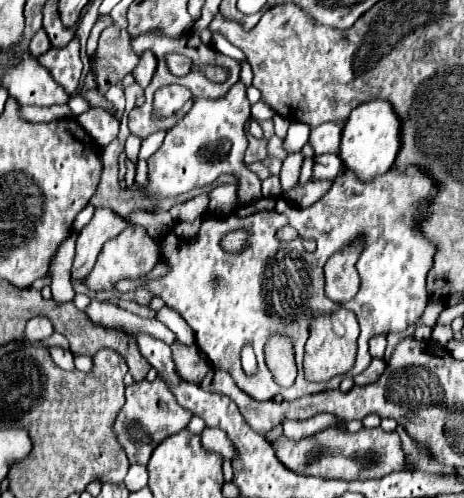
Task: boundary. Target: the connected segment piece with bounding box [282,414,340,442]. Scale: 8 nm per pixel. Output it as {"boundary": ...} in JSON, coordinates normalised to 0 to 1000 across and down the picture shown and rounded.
{"boundary":[[[690,831],[690,835],[677,835],[668,843],[647,843],[647,847],[629,847],[629,843],[612,843],[608,847],[608,863],[612,863],[612,876],[642,888],[651,880],[664,880],[707,855],[728,855],[733,847],[724,847],[711,831]]]}

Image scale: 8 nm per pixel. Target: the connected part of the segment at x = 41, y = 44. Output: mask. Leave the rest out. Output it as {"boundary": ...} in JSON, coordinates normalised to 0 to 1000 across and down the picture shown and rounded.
{"boundary":[[[86,60],[86,64],[65,80],[65,108],[82,116],[82,112],[91,112],[95,104],[103,104],[103,96],[108,96],[108,80],[103,80],[99,64]]]}

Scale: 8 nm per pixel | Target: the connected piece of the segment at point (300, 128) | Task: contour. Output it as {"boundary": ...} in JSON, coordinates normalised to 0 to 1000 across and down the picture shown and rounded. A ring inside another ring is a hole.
{"boundary":[[[625,245],[625,257],[621,257],[621,273],[612,281],[612,297],[629,309],[629,305],[642,305],[651,301],[651,293],[664,285],[668,277],[668,253],[655,249],[655,245]]]}

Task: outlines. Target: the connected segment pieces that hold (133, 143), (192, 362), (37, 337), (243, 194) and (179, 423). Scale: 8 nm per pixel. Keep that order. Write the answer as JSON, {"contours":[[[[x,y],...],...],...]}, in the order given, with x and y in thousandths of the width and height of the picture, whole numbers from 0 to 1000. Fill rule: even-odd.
{"contours":[[[[280,269],[276,281],[272,281],[267,305],[272,305],[272,313],[276,313],[276,321],[280,321],[284,329],[297,329],[297,301],[302,301],[302,289],[306,289],[306,277],[302,277],[302,273],[289,273],[289,269]]],[[[379,683],[371,691],[371,715],[379,727],[384,755],[392,755],[392,763],[401,763],[401,767],[431,771],[435,759],[444,755],[444,747],[453,743],[453,727],[422,695],[405,699]]],[[[73,635],[56,651],[56,683],[69,683],[69,687],[91,687],[112,667],[116,667],[116,655],[108,651],[108,643],[99,635]]],[[[534,337],[513,357],[513,390],[517,390],[517,406],[522,410],[539,410],[539,406],[565,398],[560,357],[547,345],[539,345]]],[[[336,759],[330,767],[306,763],[306,767],[289,767],[272,779],[272,811],[263,815],[263,823],[250,839],[246,867],[276,916],[280,932],[319,932],[328,904],[353,880],[397,863],[405,855],[409,839],[414,839],[414,831],[375,803],[375,791],[345,759]]]]}

